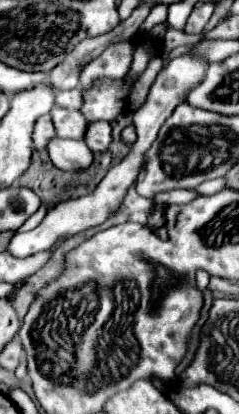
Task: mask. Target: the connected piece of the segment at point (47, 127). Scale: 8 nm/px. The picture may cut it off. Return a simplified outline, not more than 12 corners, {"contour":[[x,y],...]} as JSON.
{"contour":[[51,116],[37,118],[33,144],[37,150],[45,148],[55,136]]}

